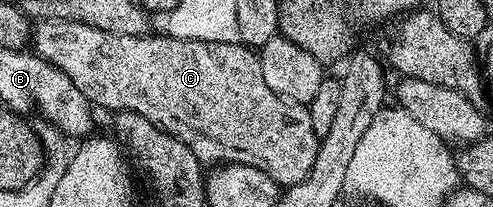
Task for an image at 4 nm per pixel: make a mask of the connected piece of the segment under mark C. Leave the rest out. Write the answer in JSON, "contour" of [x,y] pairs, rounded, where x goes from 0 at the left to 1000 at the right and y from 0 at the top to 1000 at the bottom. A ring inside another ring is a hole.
{"contour":[[[91,87],[71,111],[61,164],[61,203],[77,275],[91,280],[95,300],[110,309],[126,348],[134,348],[134,367],[142,367],[142,386],[150,396],[150,425],[158,425],[158,444],[166,444],[166,464],[174,464],[189,517],[205,512],[211,531],[227,531],[225,541],[262,531],[268,551],[296,560],[296,580],[314,589],[339,647],[349,647],[361,676],[377,691],[385,715],[385,734],[394,734],[394,754],[410,792],[430,783],[428,792],[479,787],[483,797],[513,797],[515,812],[540,831],[570,908],[594,899],[625,860],[625,841],[633,821],[633,778],[641,768],[641,710],[645,700],[637,599],[629,599],[629,541],[623,507],[606,493],[586,493],[580,473],[568,473],[548,425],[548,406],[540,406],[540,382],[531,367],[527,266],[517,237],[505,232],[487,203],[412,203],[410,193],[377,193],[375,184],[351,184],[327,164],[302,155],[280,174],[252,174],[231,155],[207,155],[207,135],[183,135],[183,116],[166,116],[150,97]]]}

